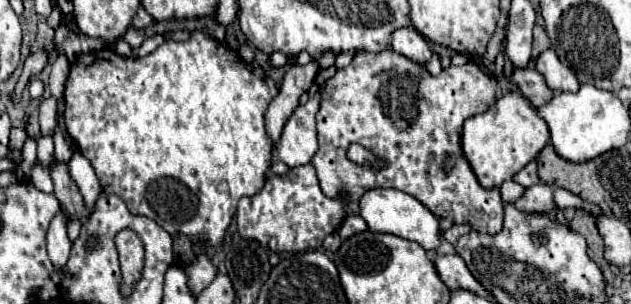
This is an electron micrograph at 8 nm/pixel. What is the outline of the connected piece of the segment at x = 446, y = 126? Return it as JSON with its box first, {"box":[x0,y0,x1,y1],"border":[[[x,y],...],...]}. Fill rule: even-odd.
{"box":[313,49,503,235],"border":[[[387,49],[383,53],[357,53],[347,67],[327,79],[325,105],[319,105],[315,117],[319,151],[313,157],[313,165],[327,197],[339,199],[339,191],[347,191],[351,201],[345,203],[339,199],[347,215],[357,213],[357,201],[365,191],[391,187],[415,197],[439,219],[447,217],[453,223],[467,223],[475,231],[489,235],[497,235],[503,229],[499,189],[487,191],[477,183],[459,145],[459,131],[469,113],[485,113],[495,103],[497,81],[485,75],[475,63],[457,67],[457,73],[453,67],[433,77],[425,67]],[[455,75],[457,79],[471,79],[471,107],[469,89],[463,89],[463,93],[459,89],[455,93],[455,87],[451,89],[449,79],[455,79]],[[395,101],[399,101],[399,111]],[[351,143],[359,143],[381,157],[383,169],[349,161],[345,149]]]}

